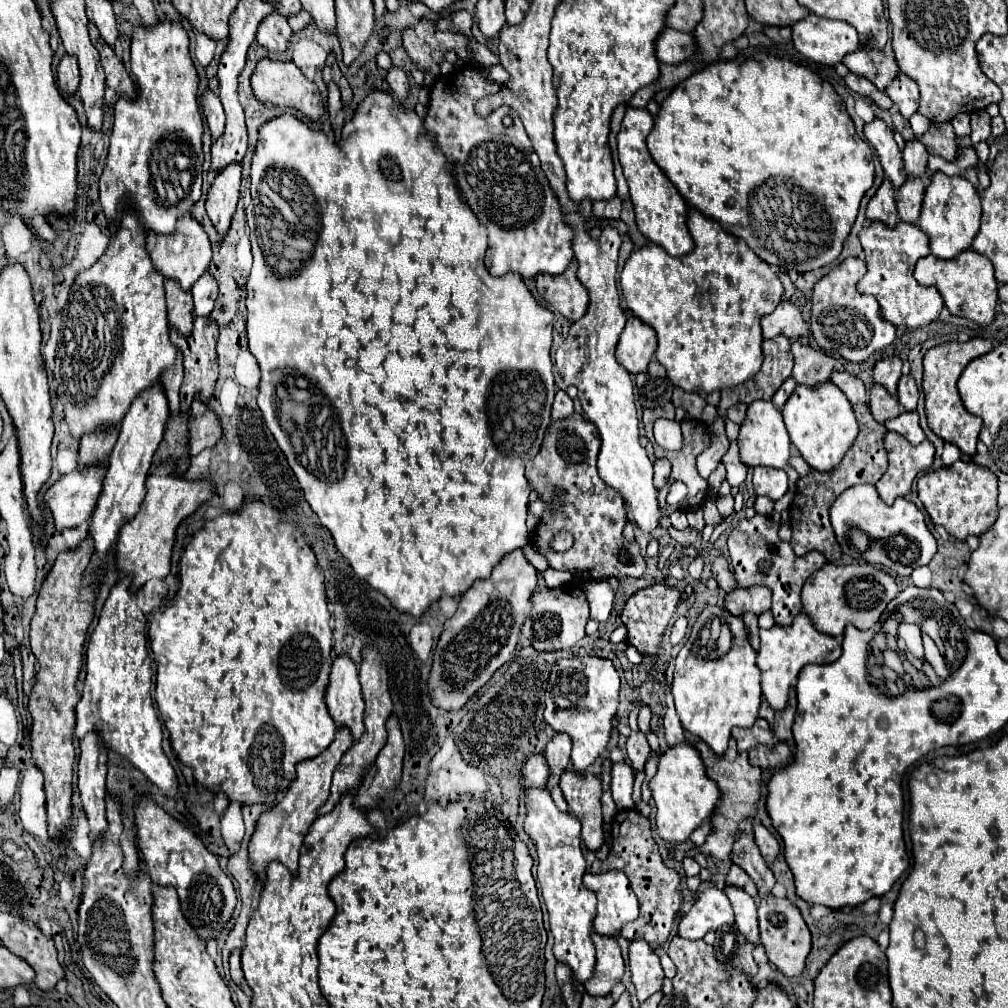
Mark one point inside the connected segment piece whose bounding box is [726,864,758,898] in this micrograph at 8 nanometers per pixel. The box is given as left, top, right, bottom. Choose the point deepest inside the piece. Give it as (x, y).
(737, 876)

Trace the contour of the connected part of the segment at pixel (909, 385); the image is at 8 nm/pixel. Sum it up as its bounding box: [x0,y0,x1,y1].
[898,374,918,410]

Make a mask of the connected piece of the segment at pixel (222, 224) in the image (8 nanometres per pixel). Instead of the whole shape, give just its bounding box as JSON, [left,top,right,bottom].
[206,166,242,238]

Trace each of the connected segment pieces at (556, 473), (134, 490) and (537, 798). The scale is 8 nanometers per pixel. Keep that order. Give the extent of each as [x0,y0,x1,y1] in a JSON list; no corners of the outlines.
[[526,418,646,580],[88,382,168,572],[524,788,596,984]]

